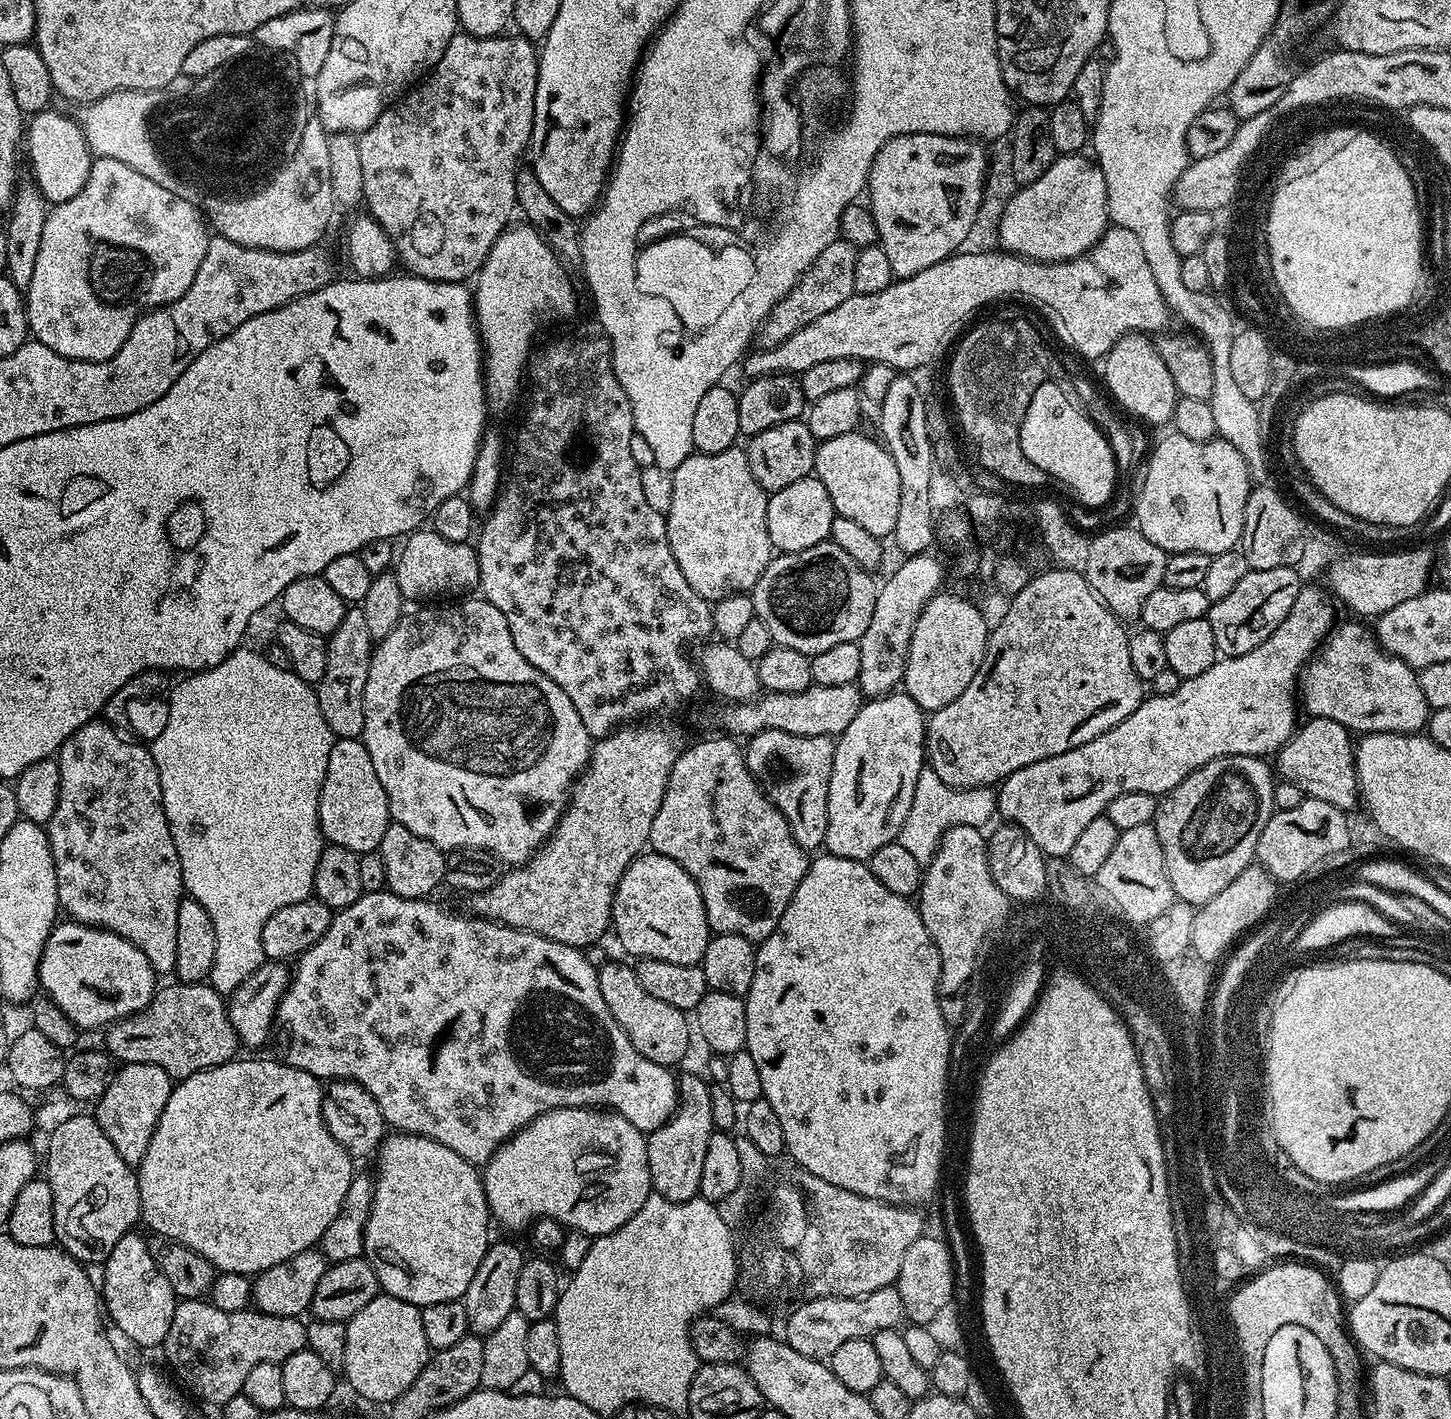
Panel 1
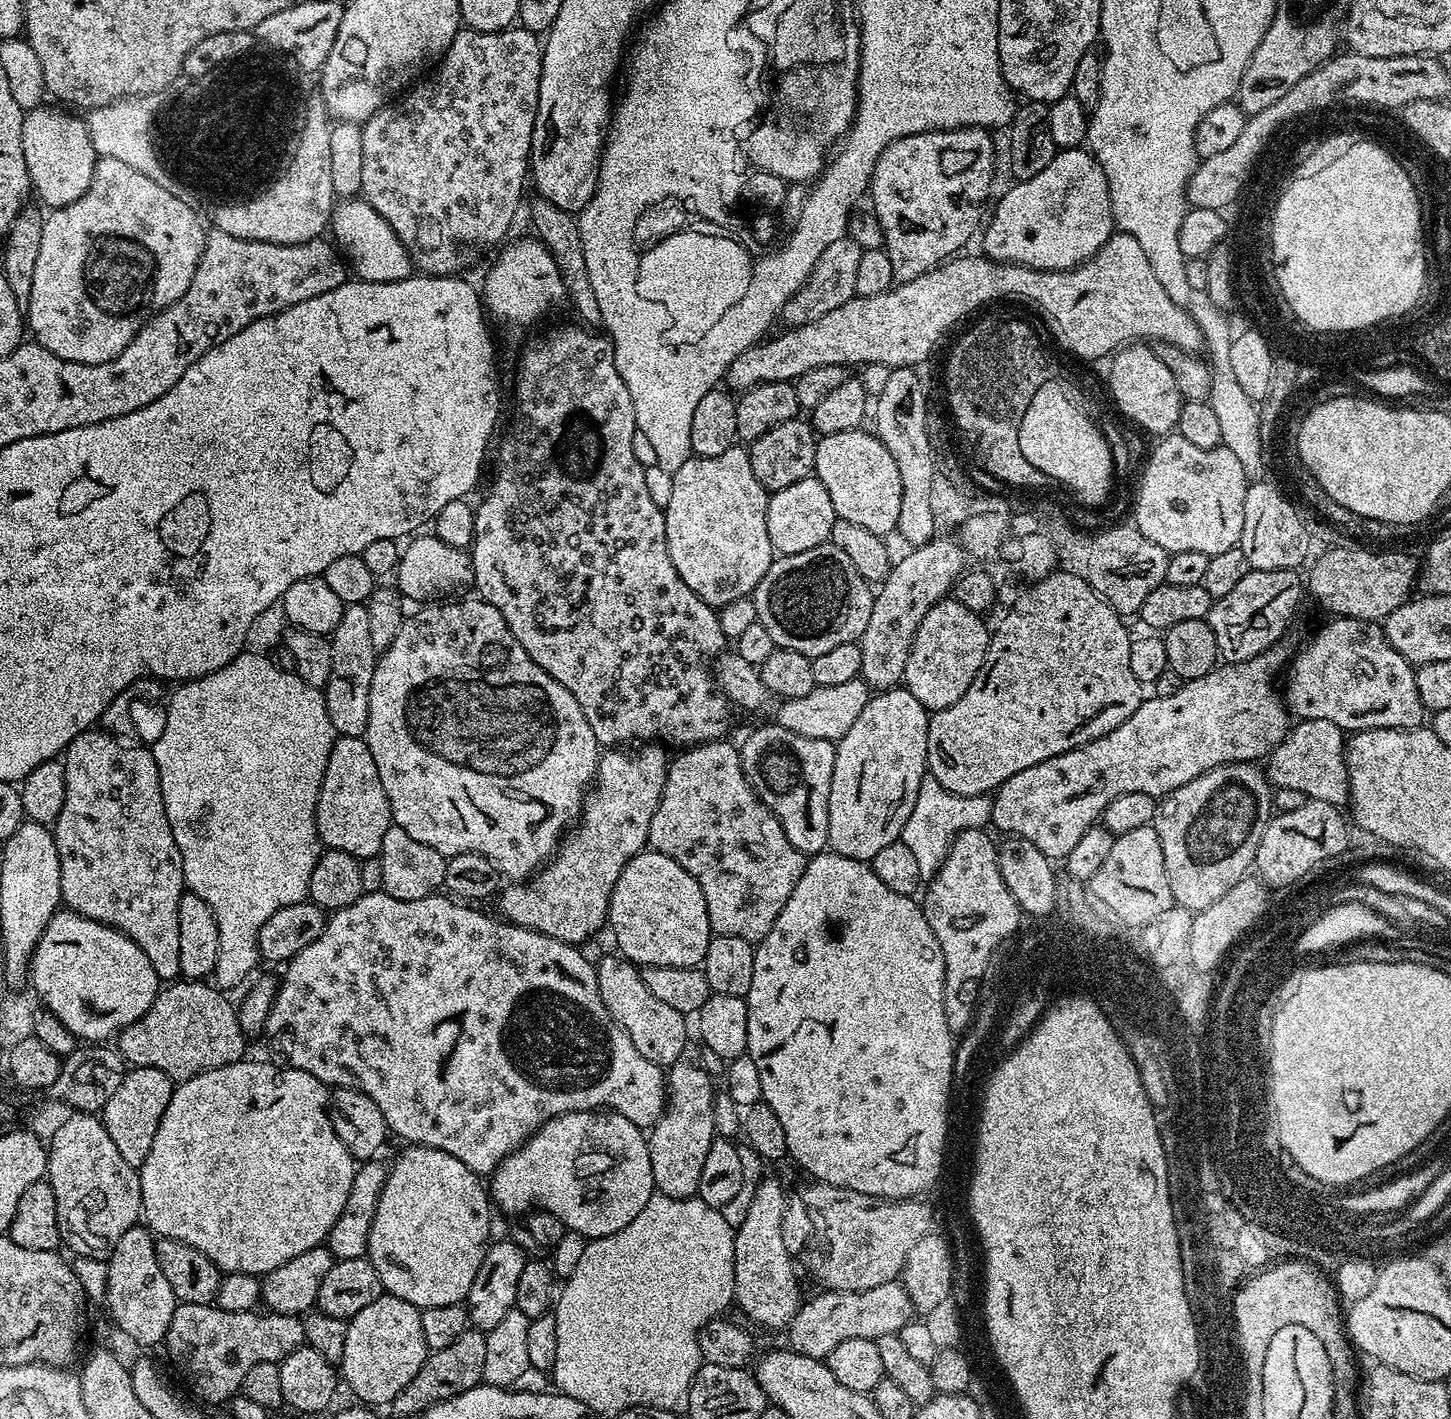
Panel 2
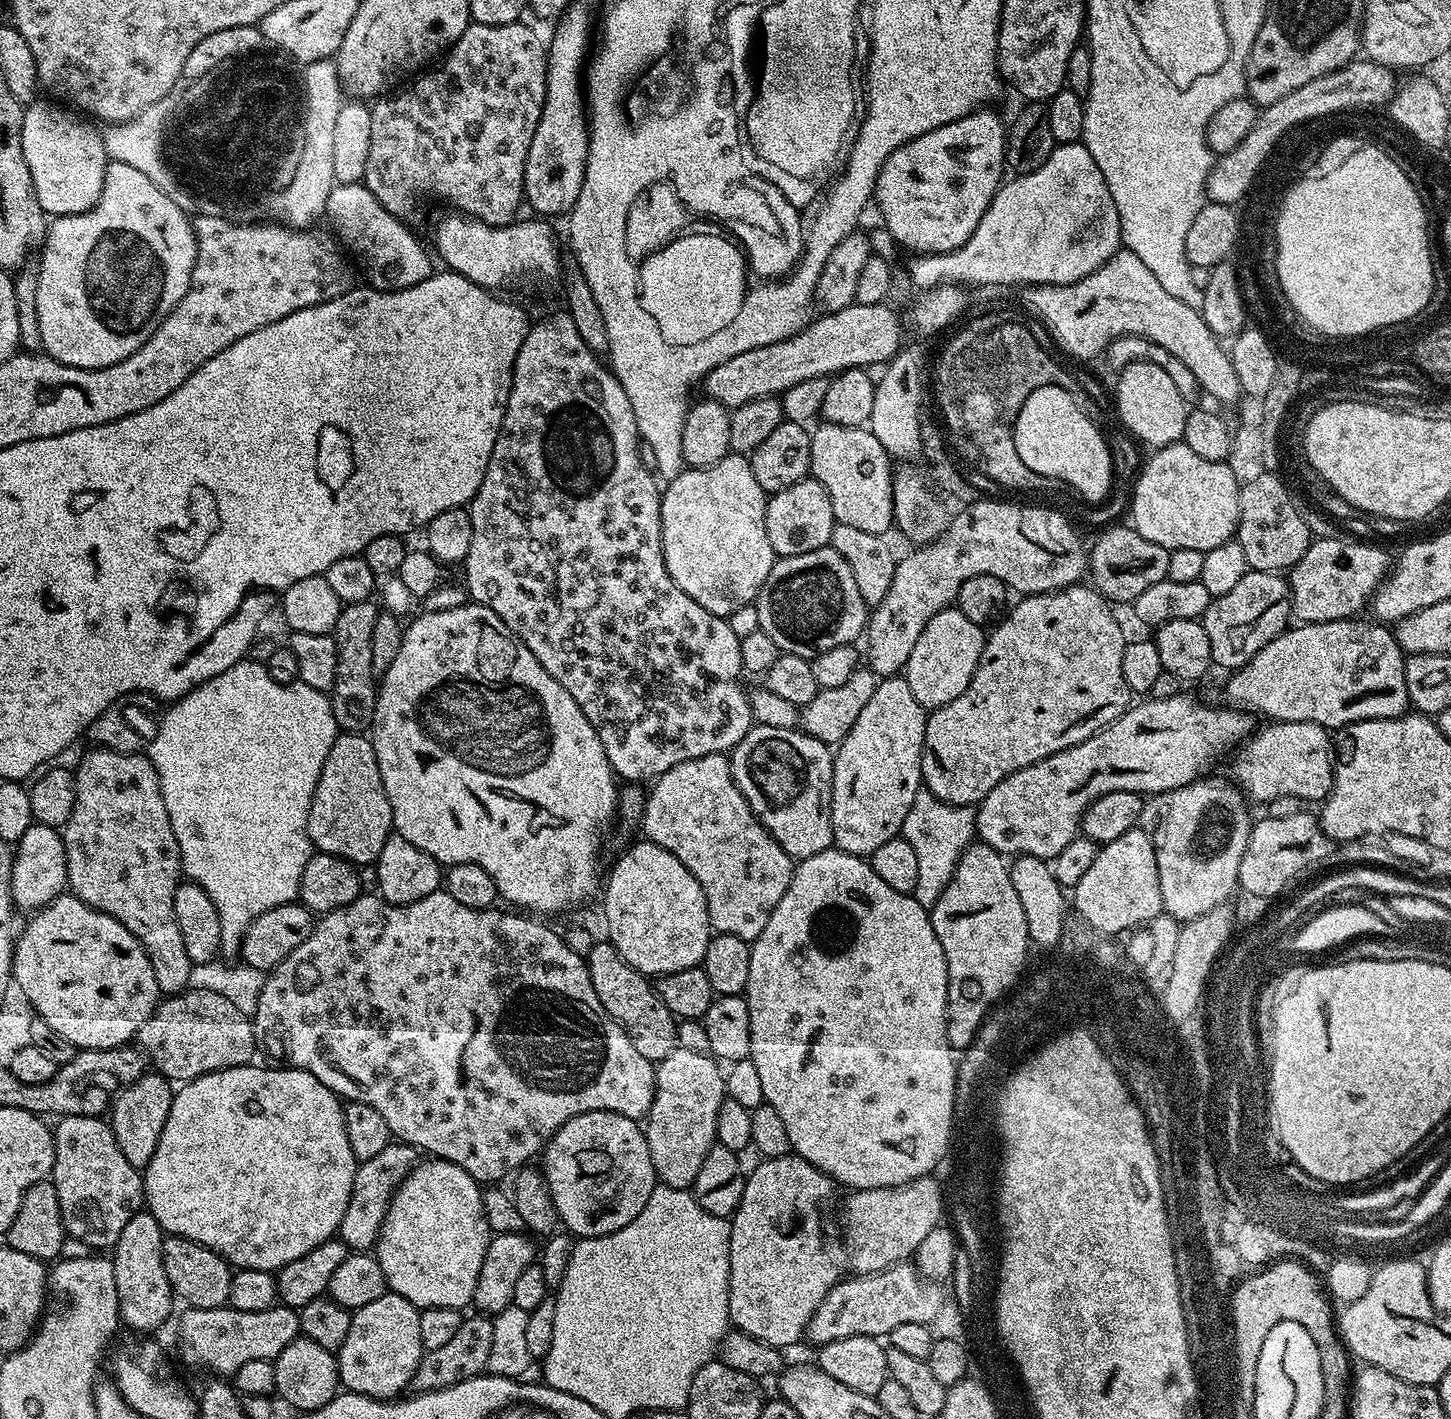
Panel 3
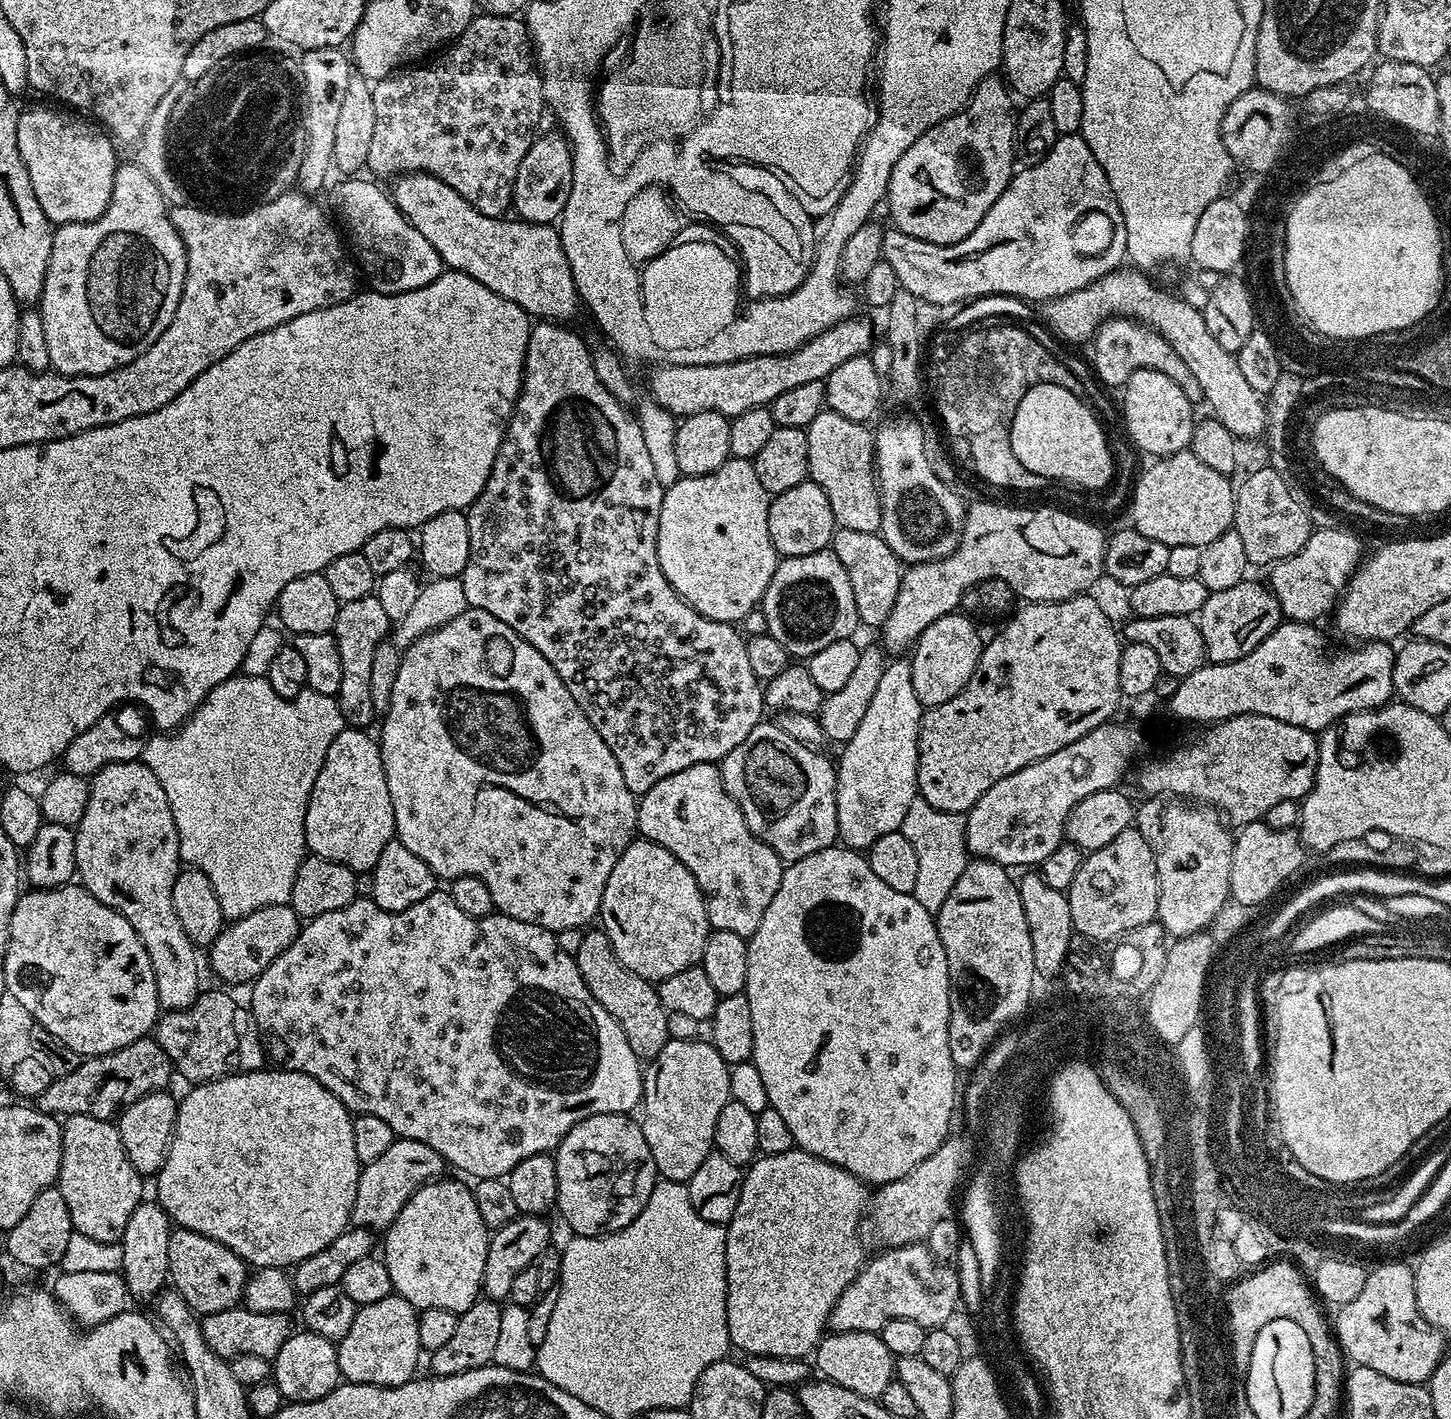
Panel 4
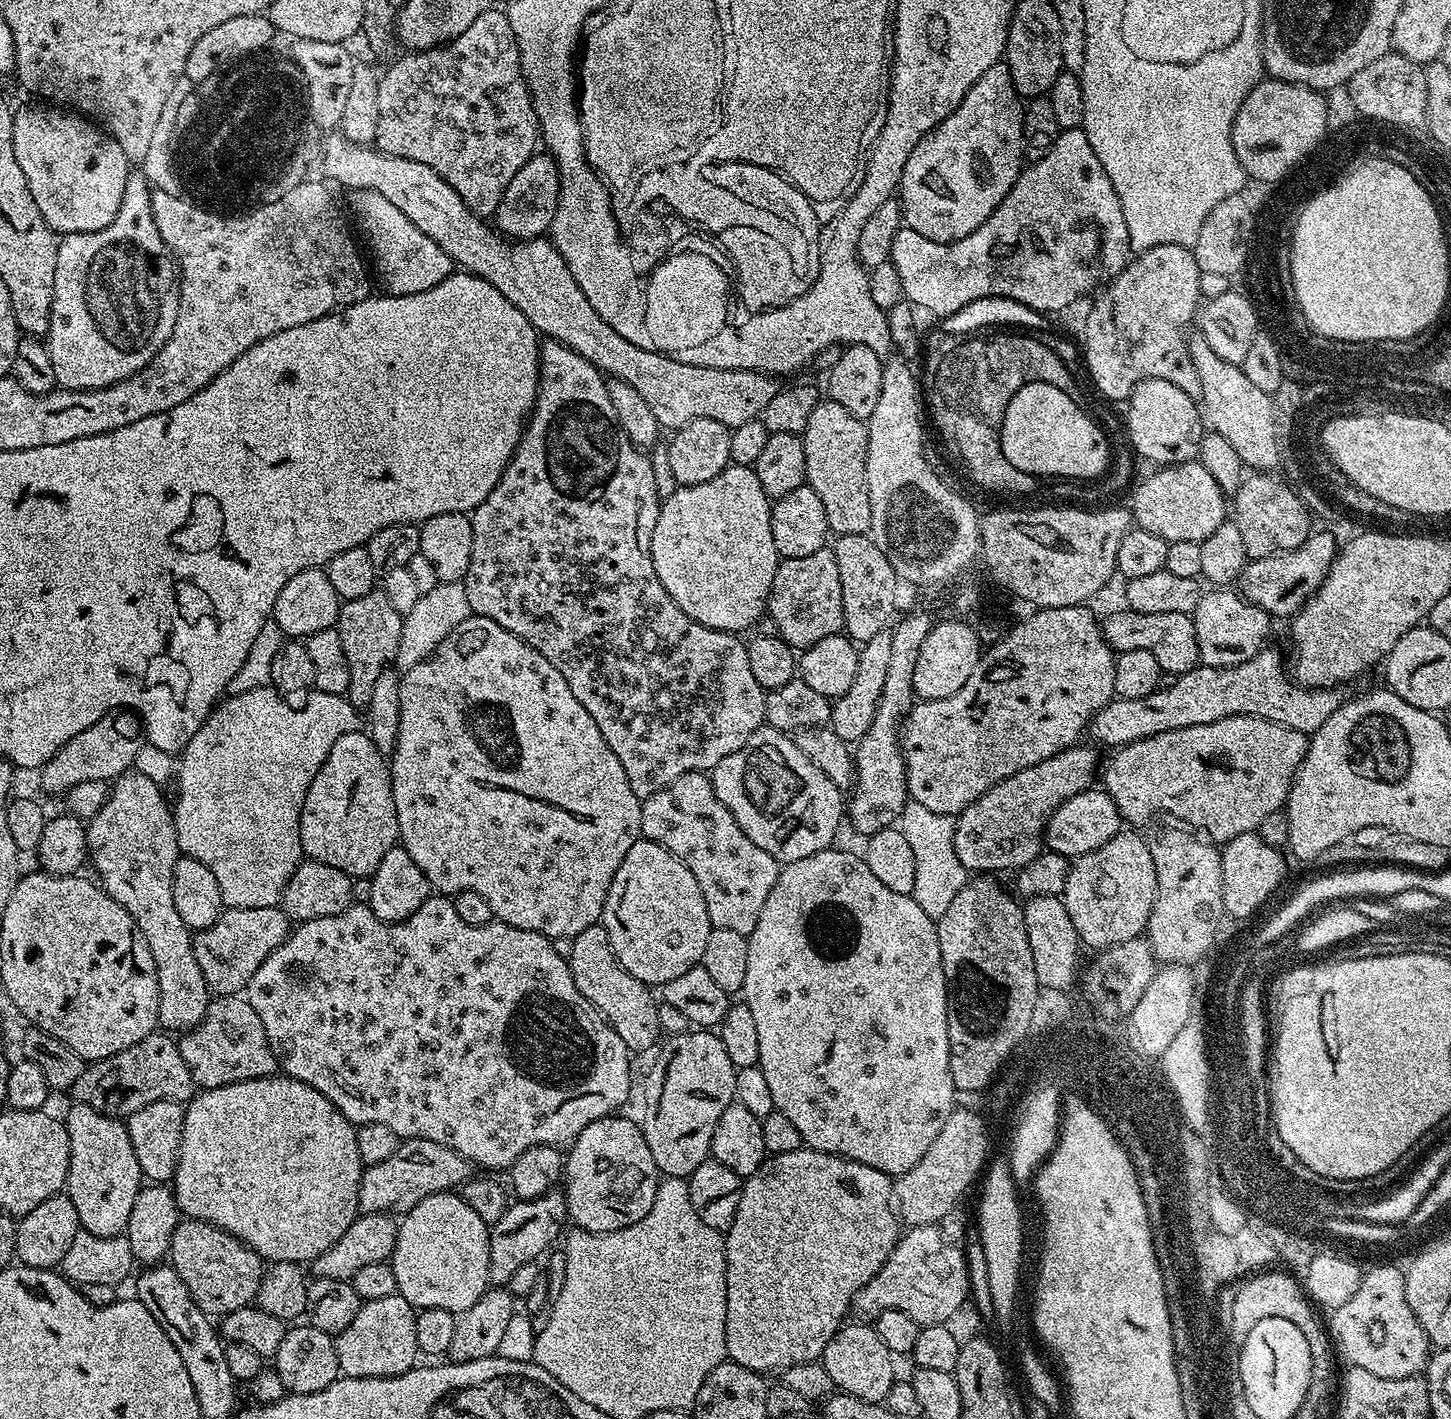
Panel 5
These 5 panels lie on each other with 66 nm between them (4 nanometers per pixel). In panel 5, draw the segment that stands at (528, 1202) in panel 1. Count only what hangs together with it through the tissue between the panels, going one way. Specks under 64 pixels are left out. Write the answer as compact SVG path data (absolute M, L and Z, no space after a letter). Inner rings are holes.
M624 1114L591 1120L567 1149L562 1173L562 1191L568 1203L568 1220L576 1223L573 1225L579 1231L622 1230L626 1226L634 1226L634 1222L639 1222L641 1218L646 1218L646 1214L650 1214L650 1206L654 1206L658 1183L654 1154L650 1154L650 1146L646 1146L643 1127L637 1121L635 1124L634 1121L620 1115Z

